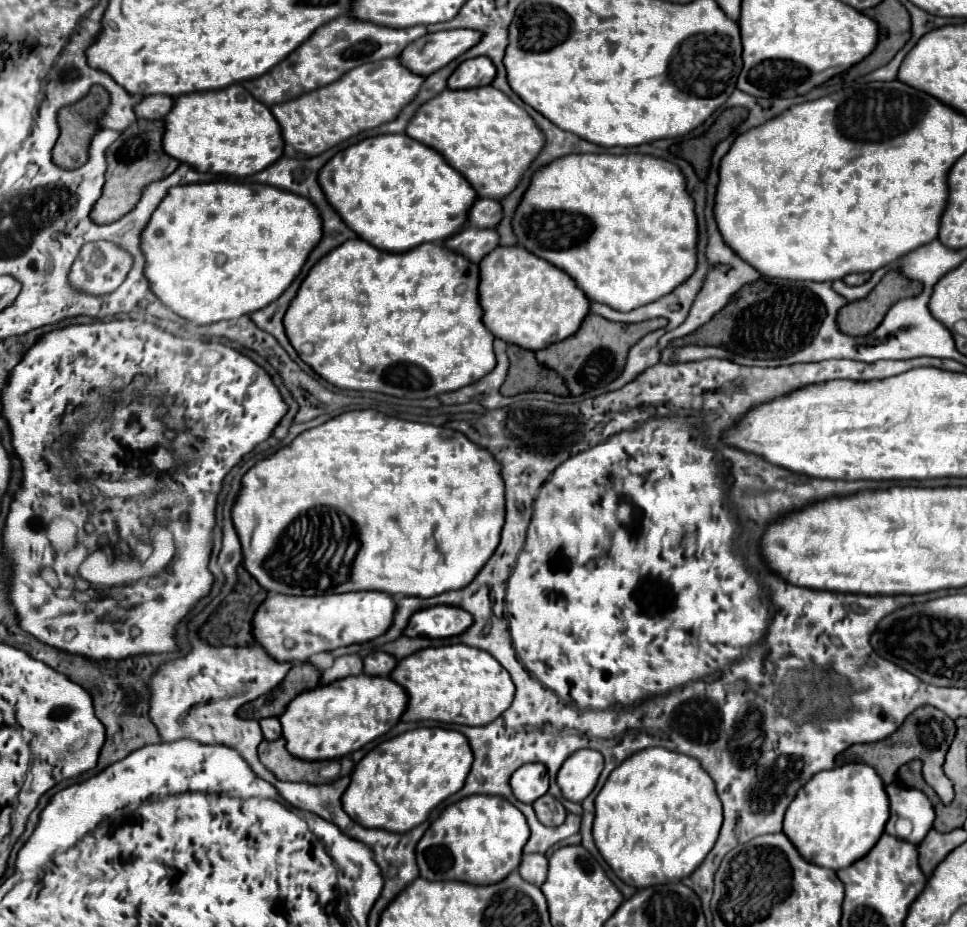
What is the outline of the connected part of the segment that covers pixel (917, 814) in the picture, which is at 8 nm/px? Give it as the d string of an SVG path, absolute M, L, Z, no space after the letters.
M892 782L886 786L886 794L890 798L890 818L886 822L886 832L894 834L894 824L898 818L906 818L912 822L912 832L906 840L910 844L918 844L934 822L934 808L930 798L916 788L908 788L900 782Z

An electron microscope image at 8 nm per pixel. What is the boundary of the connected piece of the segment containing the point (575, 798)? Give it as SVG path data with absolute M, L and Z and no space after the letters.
M584 748L568 756L562 768L558 770L558 786L564 798L572 802L582 802L594 790L602 768L604 758L596 750Z

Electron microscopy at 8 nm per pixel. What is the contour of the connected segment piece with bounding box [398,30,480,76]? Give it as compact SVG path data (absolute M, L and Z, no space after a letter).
M474 30L434 32L408 44L398 56L398 60L402 60L408 70L414 70L414 74L428 76L464 54L478 40L480 34Z

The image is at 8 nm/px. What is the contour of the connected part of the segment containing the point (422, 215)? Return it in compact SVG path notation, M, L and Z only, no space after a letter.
M406 134L364 138L334 154L318 174L330 206L358 238L386 252L406 252L422 242L442 242L456 234L476 192L438 152Z

